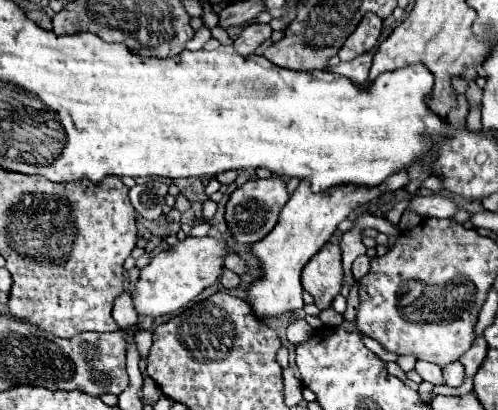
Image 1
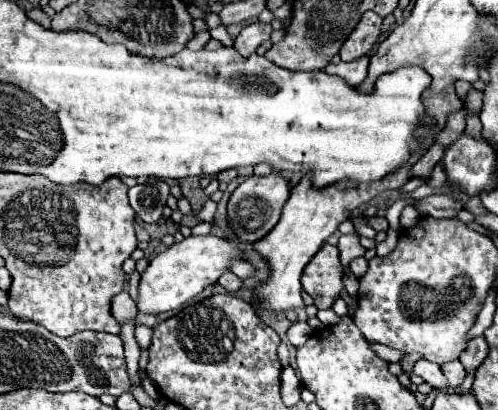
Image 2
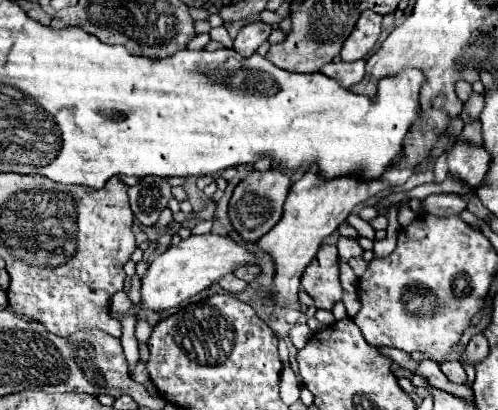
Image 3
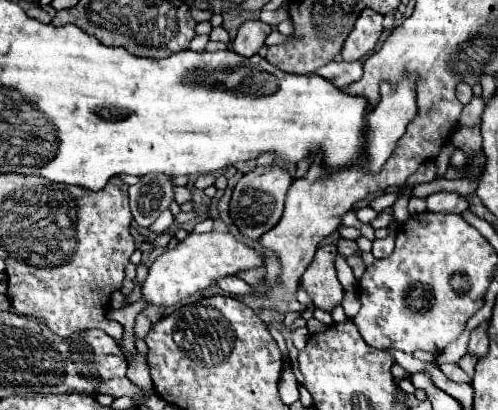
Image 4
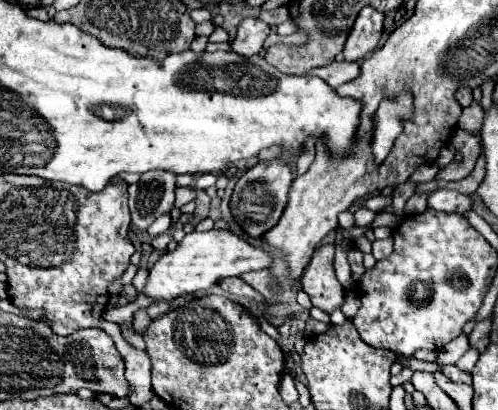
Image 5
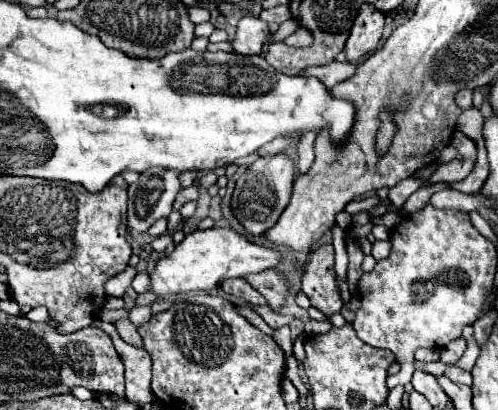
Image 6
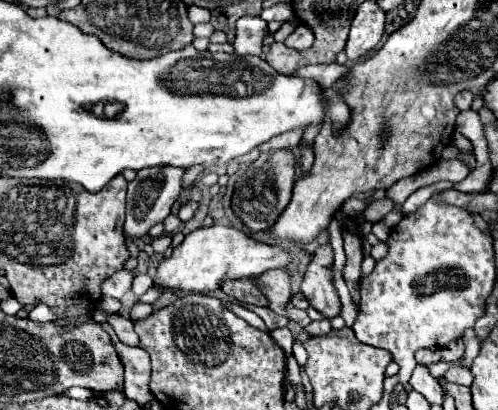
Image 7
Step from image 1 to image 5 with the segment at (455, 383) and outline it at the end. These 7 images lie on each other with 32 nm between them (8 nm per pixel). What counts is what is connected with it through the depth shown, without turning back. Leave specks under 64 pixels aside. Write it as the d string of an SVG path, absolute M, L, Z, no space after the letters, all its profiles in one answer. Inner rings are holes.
M444 366L444 374L452 380L452 382L464 382L464 384L472 384L472 376L464 370L460 370L458 366Z

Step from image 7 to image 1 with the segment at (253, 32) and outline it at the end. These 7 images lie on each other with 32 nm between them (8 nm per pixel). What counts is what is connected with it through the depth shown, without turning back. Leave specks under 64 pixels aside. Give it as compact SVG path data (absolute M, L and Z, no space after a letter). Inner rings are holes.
M248 24L240 36L234 40L234 48L240 56L250 56L256 52L256 48L268 40L272 34L270 24Z

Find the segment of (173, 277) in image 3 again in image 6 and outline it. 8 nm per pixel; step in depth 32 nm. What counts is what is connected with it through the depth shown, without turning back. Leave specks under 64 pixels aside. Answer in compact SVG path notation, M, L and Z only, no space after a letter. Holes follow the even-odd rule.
M208 228L194 230L186 234L186 238L174 248L170 256L164 256L158 264L150 284L150 290L158 296L180 294L180 292L196 292L196 290L212 290L220 286L226 278L244 278L248 274L256 274L268 268L276 268L282 260L278 250L260 246L250 242L246 236L232 228Z

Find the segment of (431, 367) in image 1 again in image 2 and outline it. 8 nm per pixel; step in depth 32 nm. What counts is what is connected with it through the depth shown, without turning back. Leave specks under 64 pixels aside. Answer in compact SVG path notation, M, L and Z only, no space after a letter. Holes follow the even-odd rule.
M418 360L412 372L418 374L420 378L424 378L424 382L428 382L432 388L452 388L452 386L448 384L448 380L444 380L444 374L442 374L440 366L434 364L434 362Z

